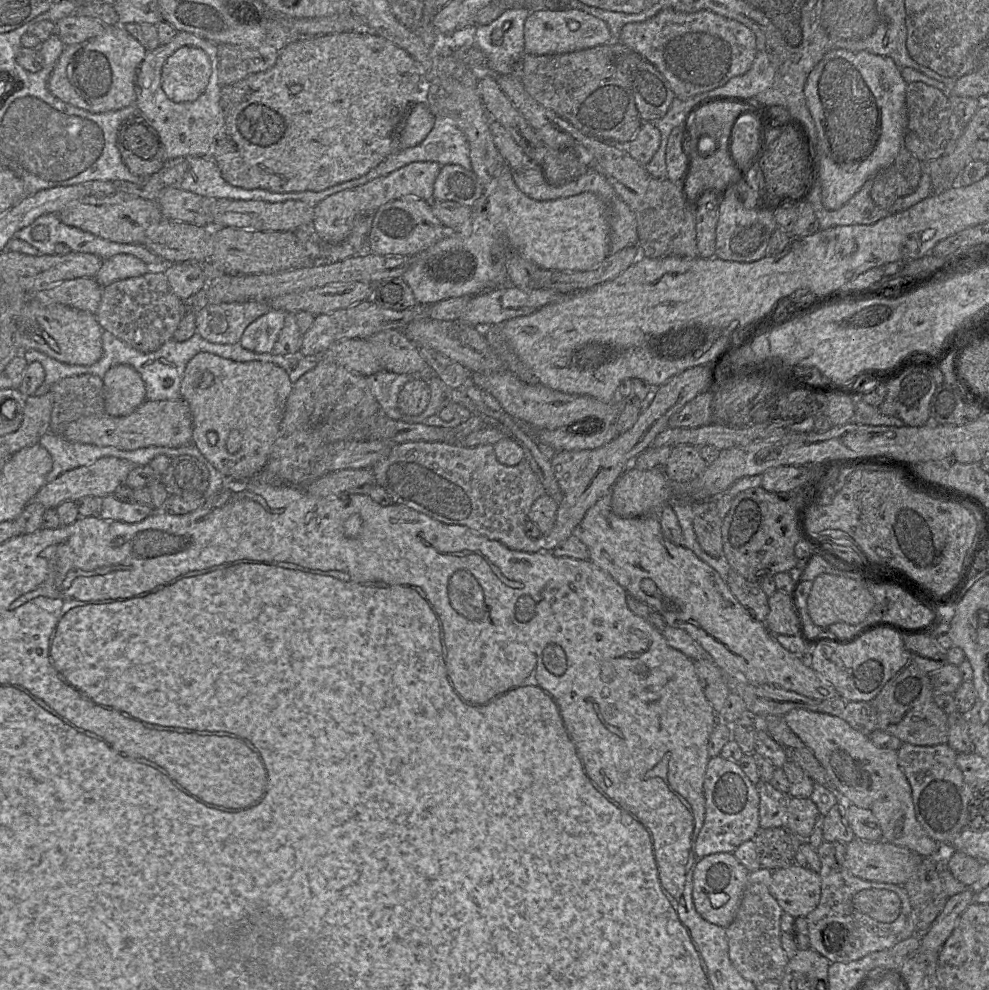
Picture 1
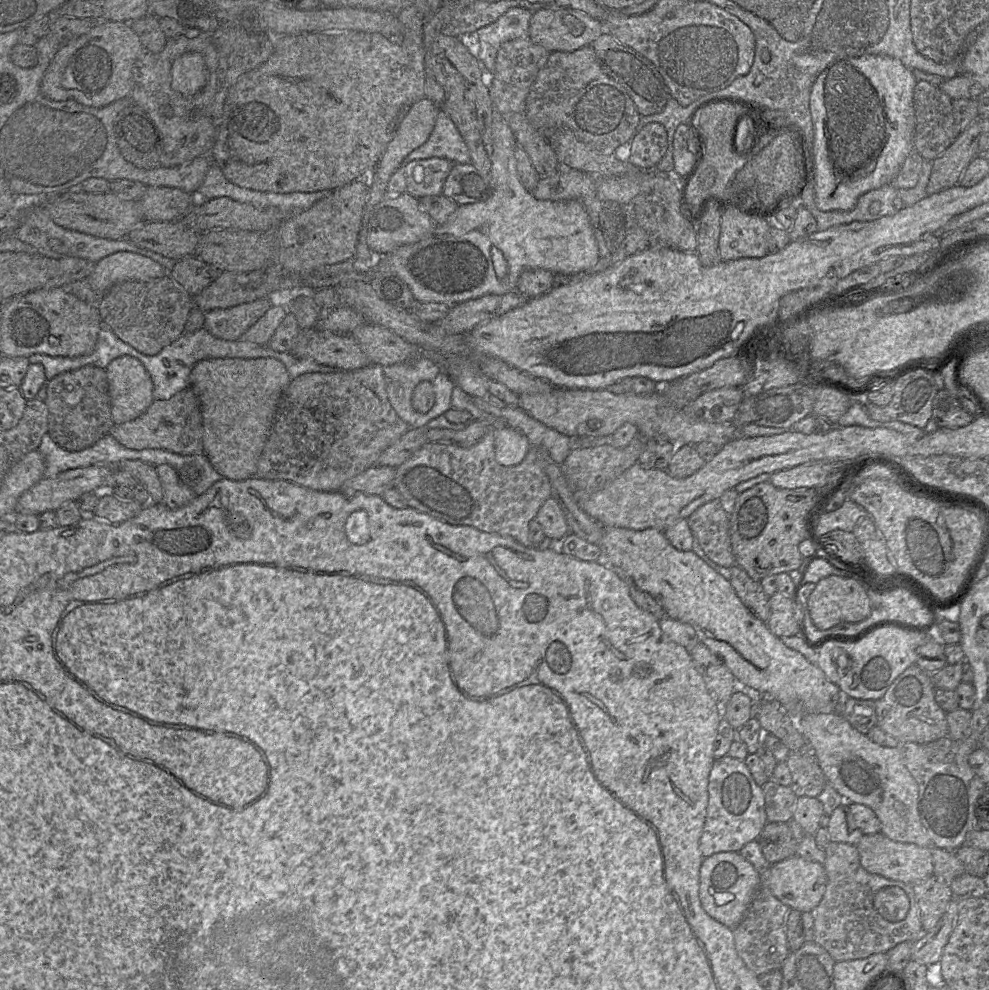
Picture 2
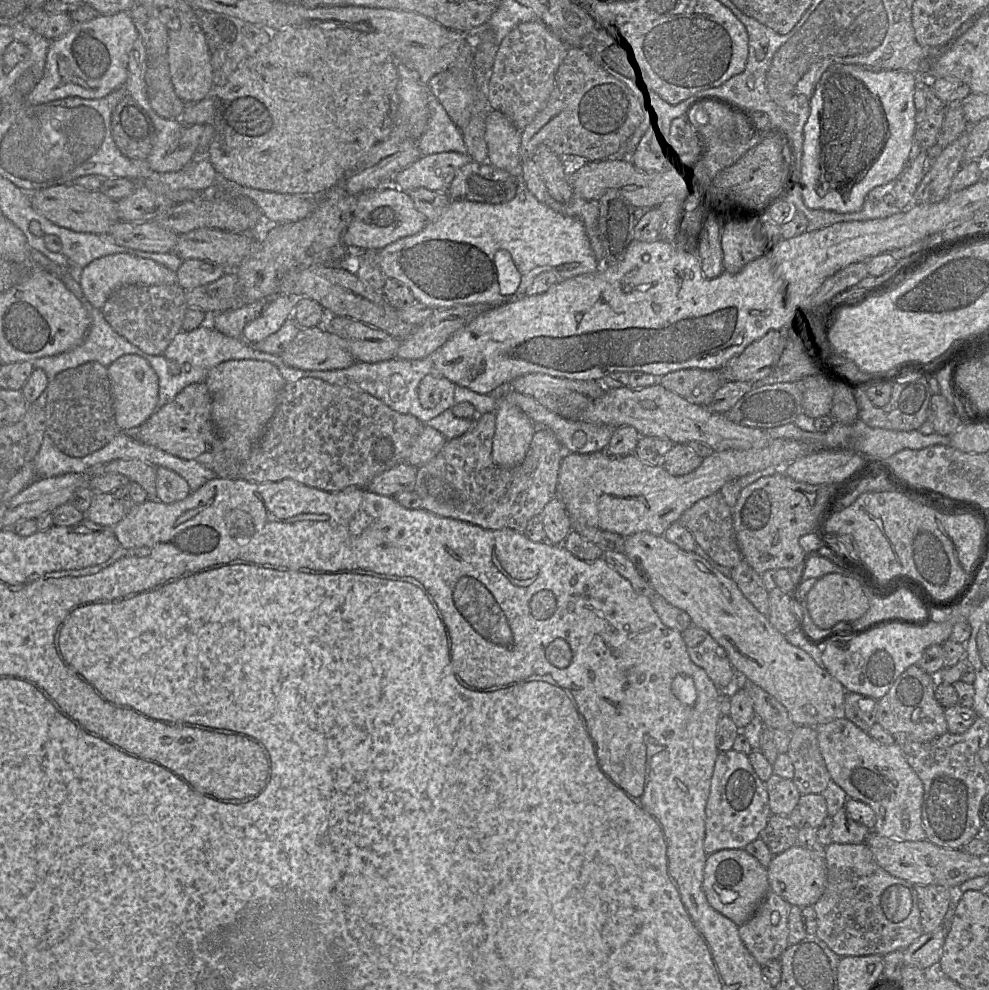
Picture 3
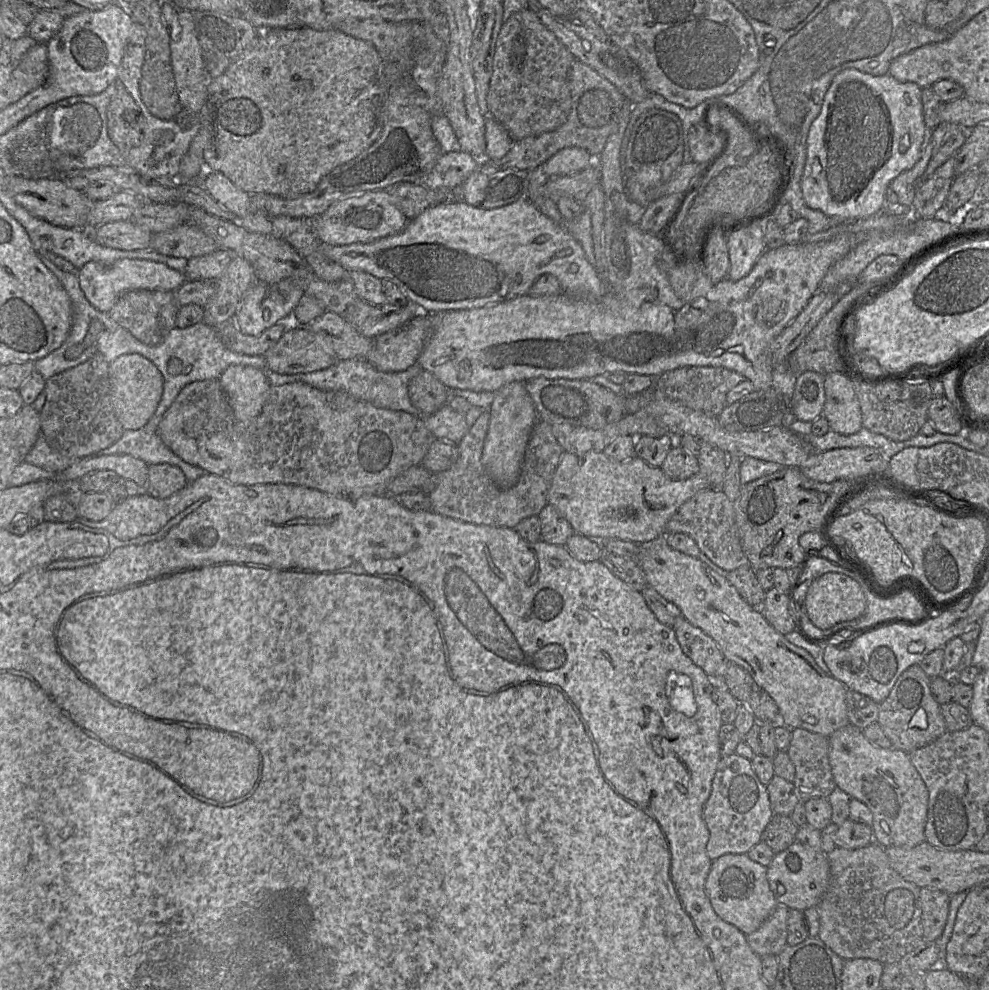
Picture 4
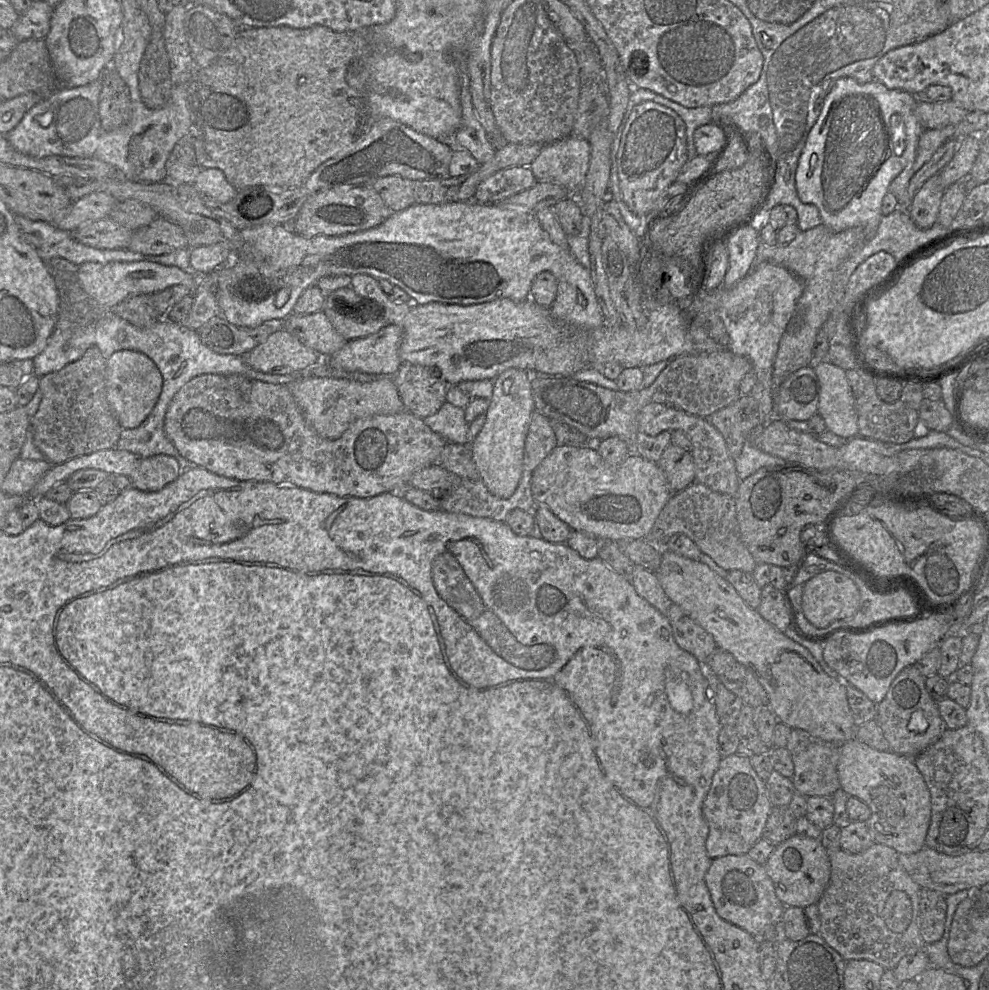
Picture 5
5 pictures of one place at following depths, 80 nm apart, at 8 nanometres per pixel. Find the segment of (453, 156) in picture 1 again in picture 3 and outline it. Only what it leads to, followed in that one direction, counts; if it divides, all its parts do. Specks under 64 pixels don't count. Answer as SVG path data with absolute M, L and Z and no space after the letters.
M428 98L430 117L421 138L417 141L422 156L440 152L467 153L461 130L451 120L437 98Z

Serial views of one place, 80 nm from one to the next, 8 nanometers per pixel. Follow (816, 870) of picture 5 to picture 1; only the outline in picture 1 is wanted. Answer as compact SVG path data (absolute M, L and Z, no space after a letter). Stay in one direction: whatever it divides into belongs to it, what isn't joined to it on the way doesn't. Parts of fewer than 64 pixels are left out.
M792 863L772 871L770 893L785 913L794 918L806 917L819 904L820 875Z

